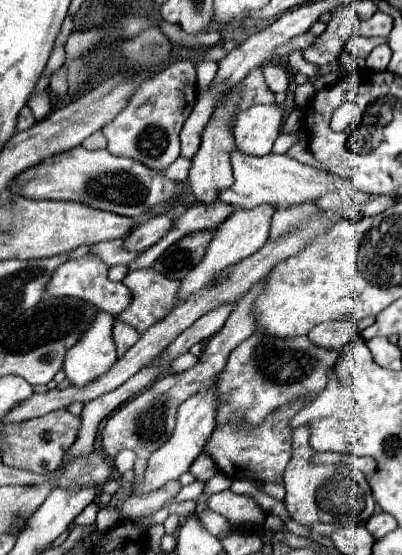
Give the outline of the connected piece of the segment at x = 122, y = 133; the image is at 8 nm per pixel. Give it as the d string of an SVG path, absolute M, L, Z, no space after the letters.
M182 59L166 65L162 71L154 73L150 79L142 81L136 93L130 97L128 105L102 127L108 141L108 151L124 157L132 157L144 163L148 169L164 171L180 157L178 133L188 119L196 103L196 69L194 63Z

